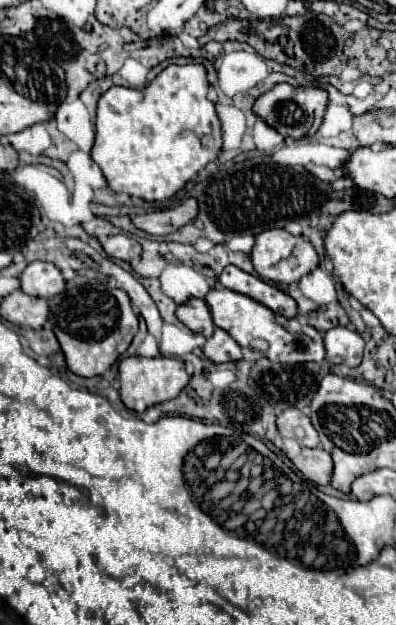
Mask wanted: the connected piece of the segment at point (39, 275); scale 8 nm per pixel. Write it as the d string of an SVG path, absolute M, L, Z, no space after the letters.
M33 261L21 273L21 291L31 297L55 297L65 291L65 279L53 263Z

